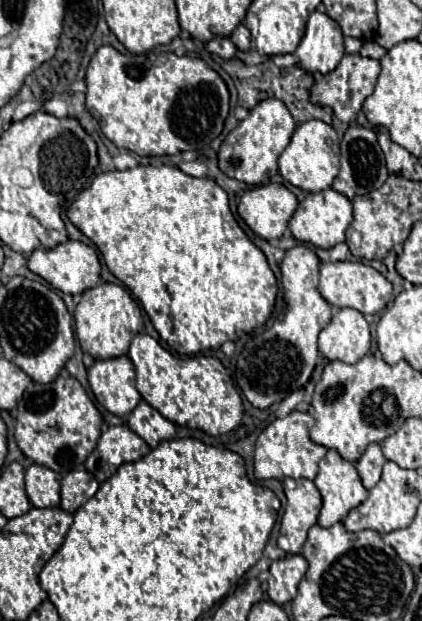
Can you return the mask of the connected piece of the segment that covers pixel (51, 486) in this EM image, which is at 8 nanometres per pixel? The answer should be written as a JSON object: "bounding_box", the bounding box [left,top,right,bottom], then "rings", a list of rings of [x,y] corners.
{"bounding_box":[26,464,60,508],"rings":[[[32,464],[26,470],[26,494],[34,508],[56,508],[60,504],[60,474]]]}

